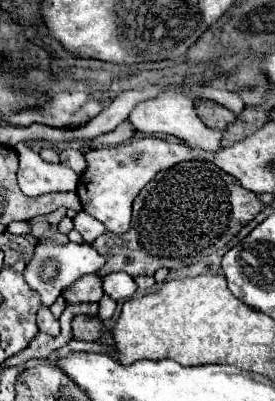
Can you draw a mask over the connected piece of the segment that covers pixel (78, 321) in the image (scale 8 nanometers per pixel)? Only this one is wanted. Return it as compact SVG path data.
M76 316L72 320L72 338L74 340L84 340L84 342L94 342L102 334L102 320L96 316Z

